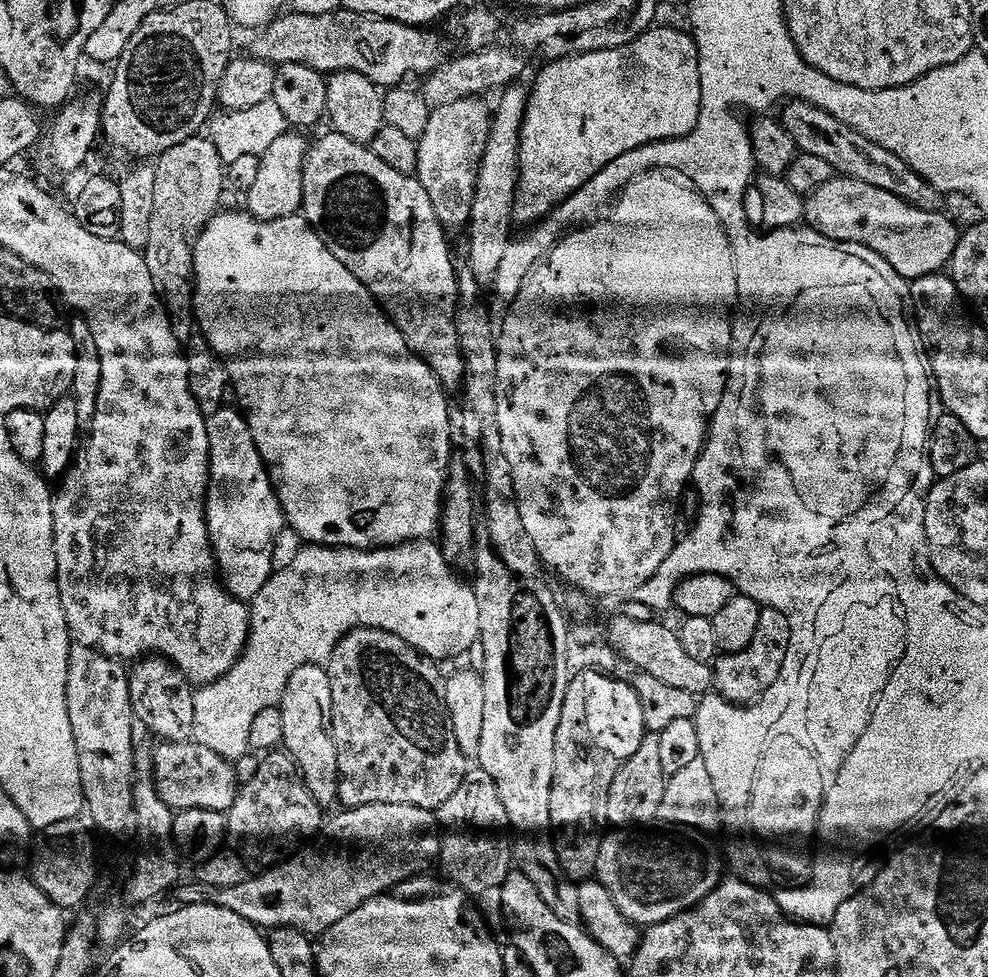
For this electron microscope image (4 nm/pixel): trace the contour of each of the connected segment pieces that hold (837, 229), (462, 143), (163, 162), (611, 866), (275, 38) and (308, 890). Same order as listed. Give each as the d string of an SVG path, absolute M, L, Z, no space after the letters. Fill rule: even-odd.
M837 175L826 186L818 186L804 201L807 227L831 240L861 244L886 258L903 280L914 281L926 274L944 272L952 263L962 232L943 211L919 209L894 194L866 182Z
M470 96L431 109L425 132L416 140L415 177L422 190L430 194L430 202L441 224L449 229L463 229L470 218L480 160L492 129L493 109L486 101Z
M197 134L162 153L154 167L154 214L151 215L149 244L143 249L144 261L155 293L167 310L174 338L186 346L196 334L193 306L196 239L221 207L220 195L226 189L226 165L212 141Z
M681 824L656 827L616 830L613 836L605 835L600 842L595 879L610 890L610 898L618 902L618 910L637 926L661 924L688 912L701 904L725 875L711 835L701 835Z
M295 10L287 14L277 15L272 23L259 29L252 40L251 55L257 60L265 60L268 64L301 64L310 66L310 70L331 74L333 72L357 72L370 82L374 82L381 90L395 89L403 85L403 80L411 76L427 77L428 73L438 70L444 65L446 53L444 44L436 30L414 24L399 24L393 20L380 20L376 16L363 16L357 12L337 10L330 14L302 14Z
M371 804L357 808L344 808L336 817L329 819L321 827L318 835L311 841L309 848L301 850L297 856L260 872L257 876L249 875L234 886L219 888L203 882L187 884L181 882L174 889L176 904L213 904L226 910L234 910L238 918L256 925L261 930L274 928L293 928L304 932L310 938L324 935L330 926L342 922L346 914L354 914L358 906L392 891L402 882L414 876L427 873L431 864L435 865L440 858L442 843L441 829L438 827L438 816L435 811L418 806L398 806L397 804Z

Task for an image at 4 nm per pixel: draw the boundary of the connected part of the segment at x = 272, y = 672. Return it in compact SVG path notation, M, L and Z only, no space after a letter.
M431 539L414 540L406 544L394 544L390 548L329 548L327 546L304 546L298 558L286 570L273 572L272 576L258 590L258 594L250 602L250 630L248 631L248 644L244 647L244 653L238 658L238 662L222 678L218 678L212 684L205 684L195 689L196 697L194 698L194 730L192 735L196 743L214 750L214 754L222 754L222 758L235 761L242 758L249 752L248 743L250 742L250 722L254 722L255 716L267 708L275 708L279 705L282 697L286 694L286 686L290 682L290 674L298 670L298 666L307 664L323 665L334 654L338 642L348 632L356 628L381 628L414 646L424 656L429 656L431 660L445 662L451 656L460 656L463 652L468 652L473 647L477 647L480 638L480 623L478 622L478 598L476 597L475 587L471 583L463 584L455 576L453 565L449 564L443 552L440 550L439 543Z

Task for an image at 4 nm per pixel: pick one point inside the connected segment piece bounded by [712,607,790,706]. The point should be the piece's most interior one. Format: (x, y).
(740, 677)

